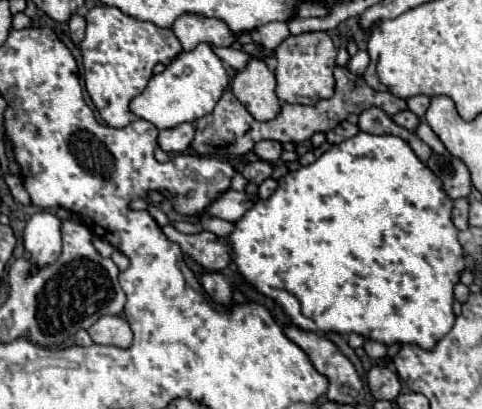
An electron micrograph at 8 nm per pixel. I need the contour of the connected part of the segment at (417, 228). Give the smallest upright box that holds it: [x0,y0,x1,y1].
[226,133,466,351]

